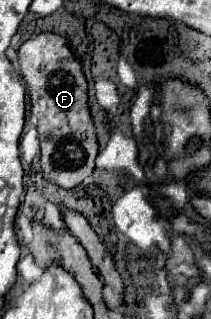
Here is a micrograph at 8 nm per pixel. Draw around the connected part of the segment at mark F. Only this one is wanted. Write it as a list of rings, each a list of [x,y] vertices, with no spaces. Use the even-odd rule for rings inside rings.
[[[39,34],[37,38],[29,38],[19,48],[19,62],[21,62],[21,74],[29,88],[29,100],[31,100],[31,112],[37,116],[39,124],[39,142],[41,142],[41,168],[47,180],[63,186],[63,188],[75,188],[79,186],[87,176],[95,170],[95,156],[99,152],[95,124],[89,110],[89,96],[87,96],[87,78],[83,74],[83,66],[77,60],[73,60],[73,50],[69,56],[69,44],[61,36],[53,38],[57,34]]]

